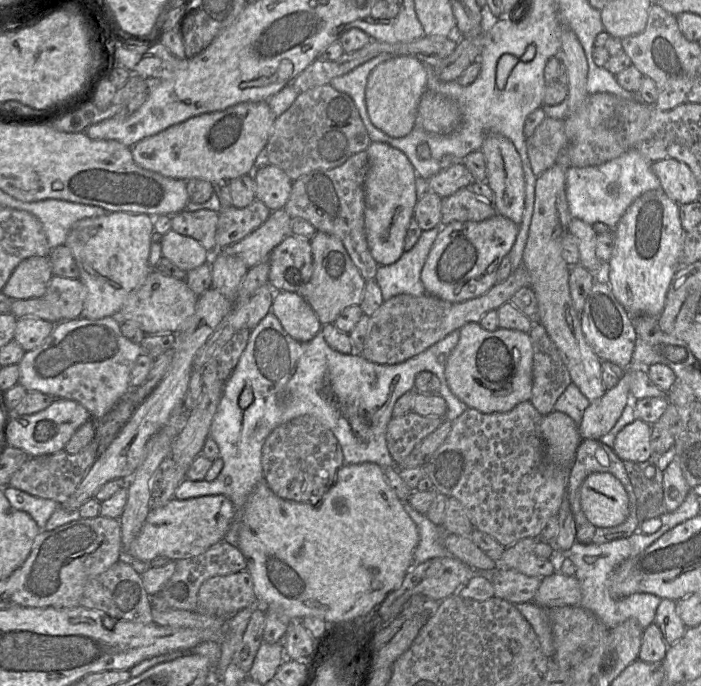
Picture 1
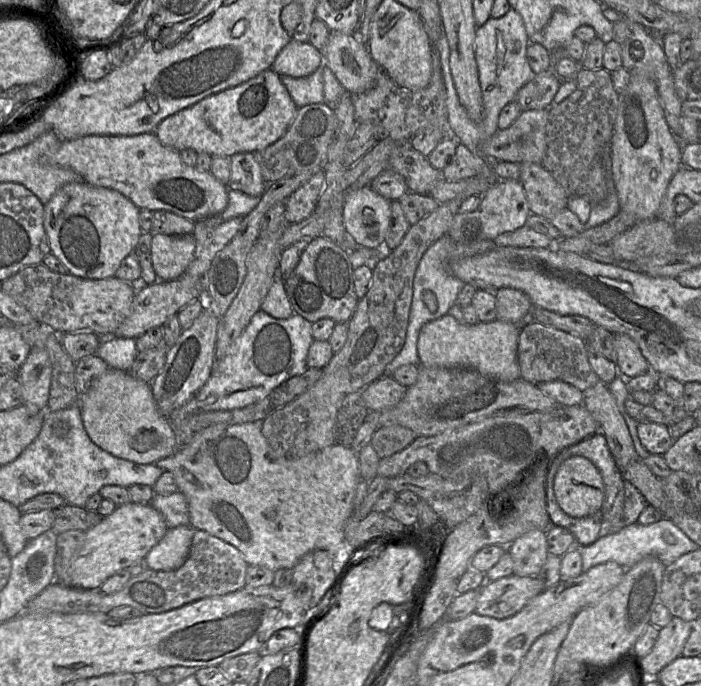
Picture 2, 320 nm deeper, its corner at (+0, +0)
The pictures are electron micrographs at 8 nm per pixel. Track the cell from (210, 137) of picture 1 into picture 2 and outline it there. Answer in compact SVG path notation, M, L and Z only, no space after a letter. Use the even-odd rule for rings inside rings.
M271 68L165 118L155 129L155 135L163 145L178 152L192 149L230 158L237 153L260 151L275 143L286 133L298 109L280 76Z

